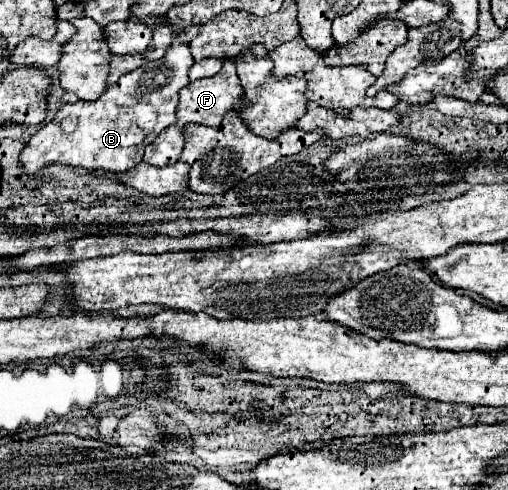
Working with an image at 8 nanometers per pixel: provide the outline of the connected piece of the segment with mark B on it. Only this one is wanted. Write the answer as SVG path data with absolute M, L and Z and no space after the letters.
M177 38L167 48L165 56L147 62L141 68L121 76L107 92L95 100L79 100L75 104L65 104L57 116L45 124L23 148L19 160L25 174L35 174L47 164L61 162L69 166L81 166L87 170L105 172L125 172L135 168L143 160L145 146L167 126L175 124L177 94L189 84L187 70L193 66L193 56L189 46L177 42Z

